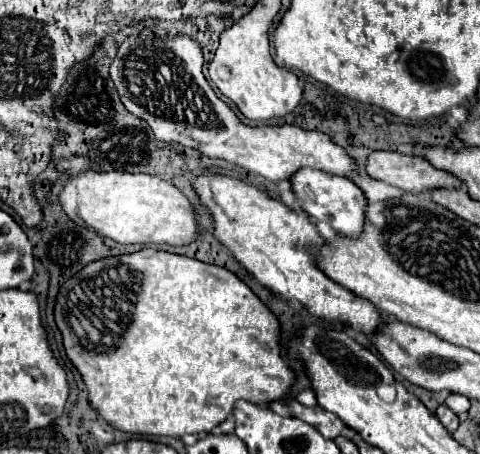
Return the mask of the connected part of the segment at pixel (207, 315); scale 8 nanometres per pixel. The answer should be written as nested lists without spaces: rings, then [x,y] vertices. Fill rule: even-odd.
[[[142,249],[138,253],[130,255],[118,255],[118,257],[106,257],[98,259],[78,275],[72,275],[72,279],[66,279],[66,283],[60,285],[60,291],[54,301],[54,321],[58,331],[62,333],[62,343],[66,357],[80,373],[86,391],[88,391],[88,403],[98,415],[112,425],[114,429],[128,431],[128,433],[144,433],[144,435],[168,435],[168,437],[182,437],[184,433],[210,433],[212,427],[220,425],[234,409],[234,403],[238,399],[256,403],[256,405],[270,405],[272,401],[282,399],[286,391],[290,391],[294,383],[294,373],[286,365],[286,361],[280,355],[280,325],[278,319],[270,313],[270,309],[250,291],[250,287],[238,279],[234,273],[230,273],[224,267],[206,265],[202,261],[184,257],[184,255],[172,255],[164,251],[154,249]]]

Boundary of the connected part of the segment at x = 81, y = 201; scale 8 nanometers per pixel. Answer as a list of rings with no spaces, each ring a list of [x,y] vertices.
[[[88,169],[68,179],[58,201],[74,223],[102,237],[110,237],[116,243],[186,245],[200,235],[194,209],[182,191],[154,175]]]

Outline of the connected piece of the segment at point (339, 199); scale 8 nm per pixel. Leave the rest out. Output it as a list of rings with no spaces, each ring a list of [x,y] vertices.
[[[304,167],[302,171],[296,171],[290,177],[290,183],[294,197],[302,199],[302,207],[308,215],[318,217],[320,221],[328,223],[336,233],[342,235],[358,237],[362,233],[362,225],[364,225],[362,215],[366,209],[366,197],[350,179],[338,175],[326,175],[324,171],[310,171]]]

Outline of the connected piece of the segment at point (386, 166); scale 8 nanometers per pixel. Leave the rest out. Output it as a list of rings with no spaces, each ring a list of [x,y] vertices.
[[[396,151],[370,153],[366,159],[366,173],[372,179],[384,181],[408,193],[460,187],[460,181],[454,175],[446,175],[446,171],[432,167],[424,157],[402,155]]]

